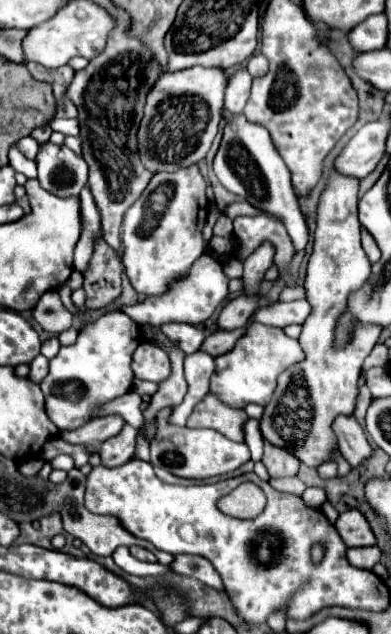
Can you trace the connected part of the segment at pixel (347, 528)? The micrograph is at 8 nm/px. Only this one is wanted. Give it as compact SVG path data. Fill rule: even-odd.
M357 509L341 513L339 519L335 521L335 529L347 547L371 547L371 545L375 545L375 535L373 535L367 519Z

